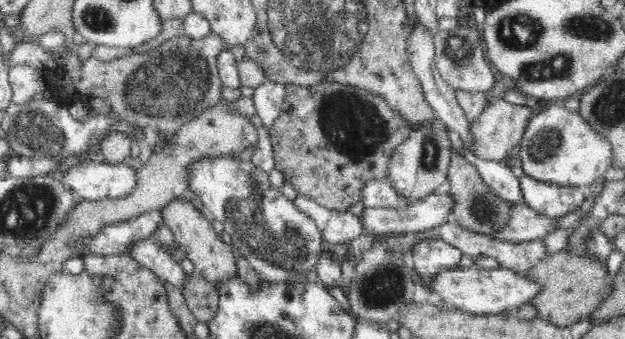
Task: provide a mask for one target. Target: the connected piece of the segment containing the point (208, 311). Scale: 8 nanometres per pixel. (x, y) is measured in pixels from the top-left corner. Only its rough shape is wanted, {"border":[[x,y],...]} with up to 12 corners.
{"border":[[198,272],[182,295],[200,322],[214,320],[219,292]]}

